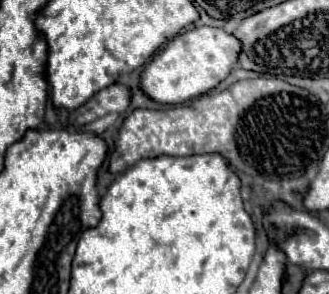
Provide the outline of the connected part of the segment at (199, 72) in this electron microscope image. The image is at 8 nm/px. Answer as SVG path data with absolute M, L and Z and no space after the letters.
M197 26L167 42L163 52L159 52L143 70L141 86L155 102L181 104L223 82L229 76L229 70L237 64L237 54L241 54L241 42L237 42L233 34L223 28Z

